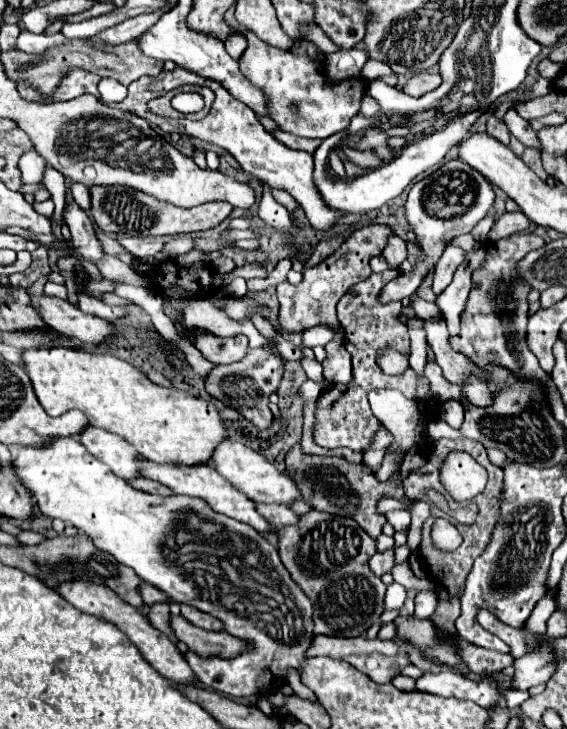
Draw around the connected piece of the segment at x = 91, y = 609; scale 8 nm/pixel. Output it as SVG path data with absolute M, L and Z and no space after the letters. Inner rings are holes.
M76 580L76 582L64 582L60 584L60 594L64 600L68 600L72 606L80 608L82 612L86 614L92 614L96 618L102 618L114 626L118 626L128 638L130 642L140 650L140 654L150 662L150 666L154 670L158 670L164 678L168 678L170 682L174 684L196 684L196 676L192 672L192 668L188 666L188 662L184 660L184 656L178 652L176 644L164 636L164 632L156 630L146 616L142 616L134 606L126 604L120 596L116 596L110 588L106 588L104 584L90 584L90 582L84 582L84 580Z

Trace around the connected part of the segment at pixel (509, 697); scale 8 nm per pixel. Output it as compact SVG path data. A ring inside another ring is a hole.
M508 690L508 692L504 694L504 698L506 698L508 708L514 710L514 708L518 708L524 700L528 700L530 694L528 694L528 692L520 692L520 690Z

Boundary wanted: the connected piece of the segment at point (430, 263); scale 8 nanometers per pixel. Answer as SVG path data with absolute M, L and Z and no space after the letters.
M450 160L428 178L416 182L410 188L404 210L406 210L406 222L416 234L418 246L424 256L420 262L416 262L416 266L410 272L400 274L396 280L392 280L384 288L380 298L388 302L388 300L402 300L414 294L418 286L424 282L424 278L430 274L430 270L434 270L436 260L442 256L448 242L460 234L468 234L486 216L492 204L494 204L494 190L488 184L488 180L472 166L460 160Z

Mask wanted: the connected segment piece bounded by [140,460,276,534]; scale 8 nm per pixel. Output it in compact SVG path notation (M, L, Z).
M142 460L140 462L142 466L142 476L150 478L150 480L156 480L164 486L168 486L172 492L176 494L186 494L186 496L198 496L202 500L206 500L210 504L210 508L218 514L224 514L228 518L234 518L238 522L244 522L244 524L250 524L256 532L260 534L266 534L266 532L276 532L276 528L272 524L268 524L258 512L256 512L256 504L240 494L228 480L224 480L214 468L208 468L208 466L186 466L186 468L176 468L176 466L170 466L170 464L152 464L148 460Z

